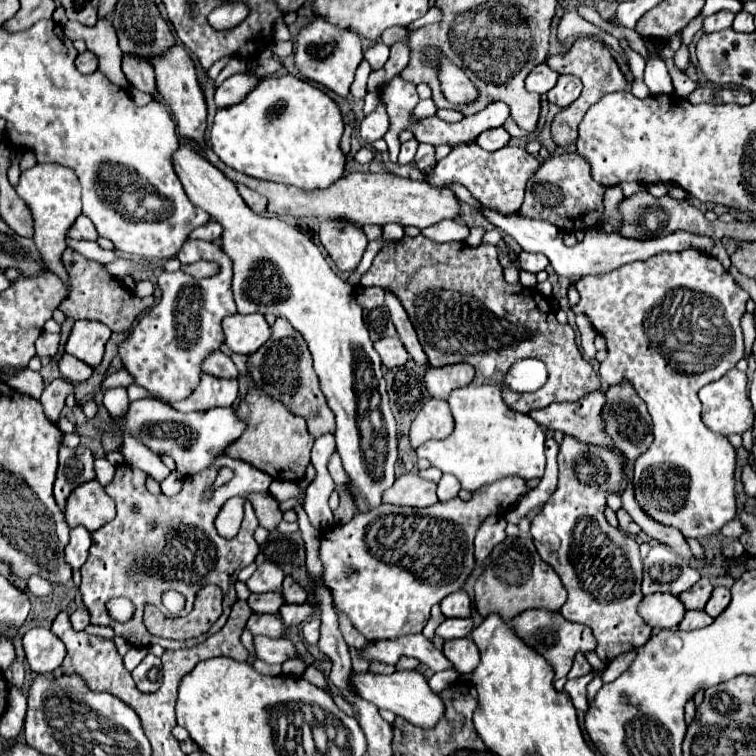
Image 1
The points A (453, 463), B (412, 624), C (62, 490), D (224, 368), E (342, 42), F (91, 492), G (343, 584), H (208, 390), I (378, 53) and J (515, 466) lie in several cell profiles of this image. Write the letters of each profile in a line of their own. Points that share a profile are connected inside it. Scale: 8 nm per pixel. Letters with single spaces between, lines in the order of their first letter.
A J
B G
C
D
E
F
H
I

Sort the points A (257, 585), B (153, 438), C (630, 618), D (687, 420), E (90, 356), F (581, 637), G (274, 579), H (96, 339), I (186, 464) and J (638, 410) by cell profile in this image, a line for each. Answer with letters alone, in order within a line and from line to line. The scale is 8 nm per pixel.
A G
B I
C
D
E H
F
J

